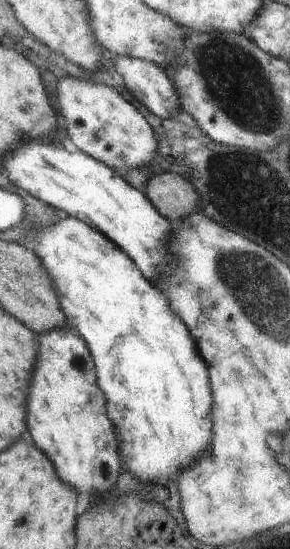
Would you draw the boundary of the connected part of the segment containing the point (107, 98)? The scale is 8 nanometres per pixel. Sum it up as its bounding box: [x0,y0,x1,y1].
[58,78,158,174]

